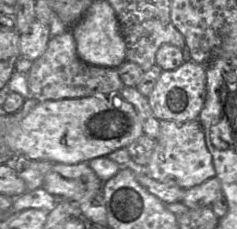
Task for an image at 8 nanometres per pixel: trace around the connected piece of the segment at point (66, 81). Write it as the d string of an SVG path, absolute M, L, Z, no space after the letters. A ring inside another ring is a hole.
M71 30L50 38L45 52L33 61L27 82L31 96L38 101L112 96L125 86L117 68L92 65L79 57Z

